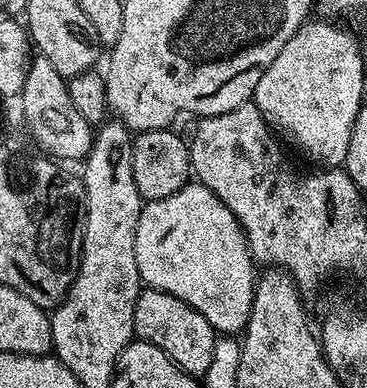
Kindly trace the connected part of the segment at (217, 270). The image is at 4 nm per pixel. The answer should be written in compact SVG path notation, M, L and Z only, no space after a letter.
M188 184L173 196L165 196L165 200L147 202L137 220L137 244L133 244L133 252L137 252L137 272L144 287L169 292L169 296L185 300L185 304L201 312L220 335L235 336L246 330L255 295L257 263L251 257L237 216L233 216L209 188Z

